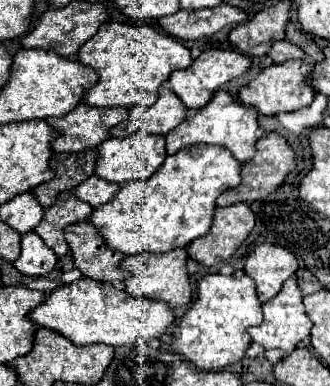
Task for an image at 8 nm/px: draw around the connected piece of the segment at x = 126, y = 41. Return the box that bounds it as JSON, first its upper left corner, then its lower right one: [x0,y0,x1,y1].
[78,22,192,106]

